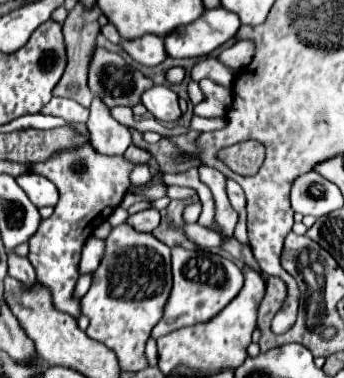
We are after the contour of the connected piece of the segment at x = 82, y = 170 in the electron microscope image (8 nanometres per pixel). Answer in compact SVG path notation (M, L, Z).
M91 145L63 151L47 159L45 163L29 165L29 169L25 165L25 171L47 177L59 191L55 213L47 221L41 221L37 233L29 241L27 259L37 271L37 281L49 289L53 305L59 311L71 313L77 319L81 317L81 311L79 311L79 299L73 299L73 289L79 279L77 265L81 259L83 243L93 233L93 229L99 223L103 223L121 203L123 195L131 185L129 183L131 169L133 165L123 157L99 155L93 151Z

